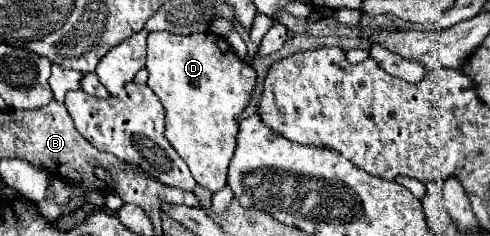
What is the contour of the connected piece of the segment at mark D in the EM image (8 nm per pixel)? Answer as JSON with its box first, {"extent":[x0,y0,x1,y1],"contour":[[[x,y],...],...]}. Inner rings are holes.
{"extent":[147,32,257,192],"contour":[[[151,32],[147,38],[147,86],[165,108],[165,138],[187,162],[195,182],[217,192],[227,182],[227,164],[239,132],[237,118],[247,108],[257,84],[255,70],[239,60],[227,40],[213,32],[177,36]]]}

